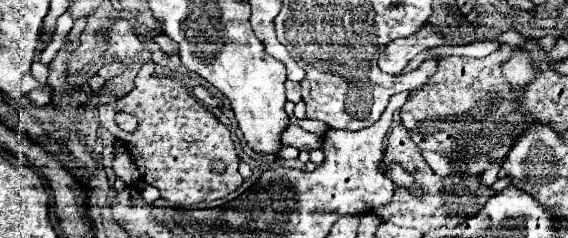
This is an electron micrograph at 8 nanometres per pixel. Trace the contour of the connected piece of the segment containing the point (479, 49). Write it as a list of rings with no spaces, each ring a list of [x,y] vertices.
[[[475,41],[461,46],[442,45],[429,48],[416,55],[415,58],[413,58],[411,62],[409,62],[409,64],[404,68],[403,72],[401,72],[401,74],[399,75],[411,72],[411,70],[414,70],[415,68],[420,66],[421,62],[423,62],[427,58],[430,58],[431,56],[443,57],[457,55],[482,58],[494,52],[496,50],[496,44],[498,45],[498,43],[493,41]]]

